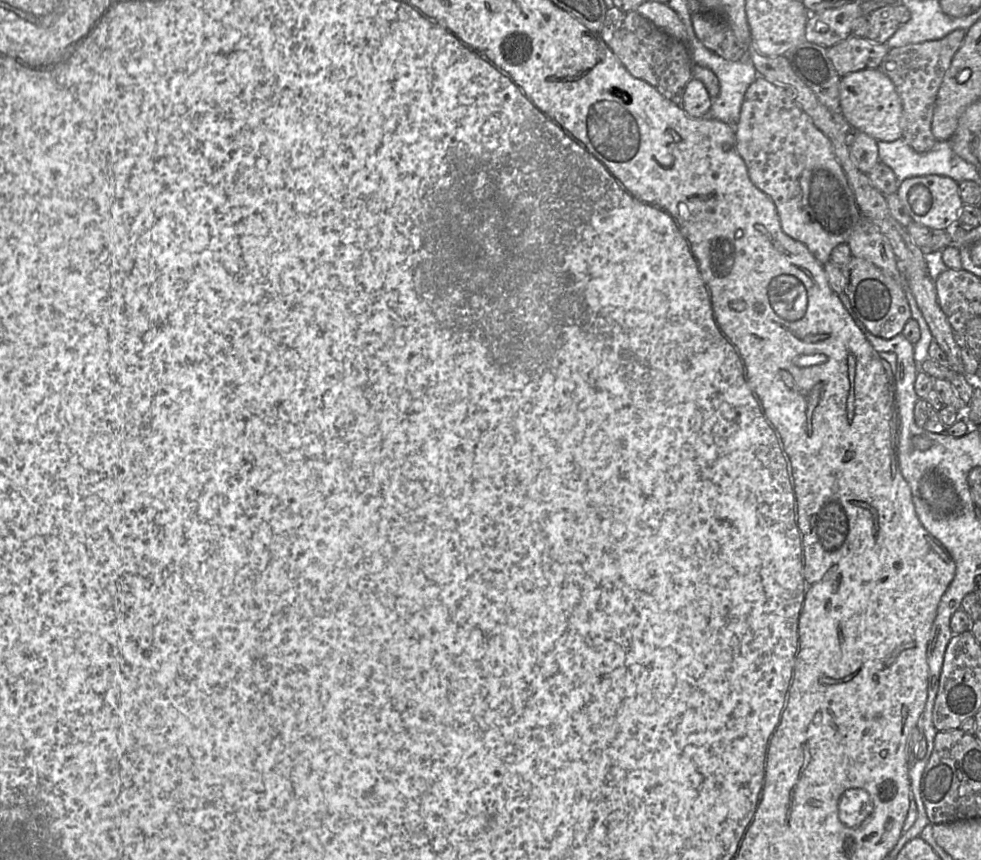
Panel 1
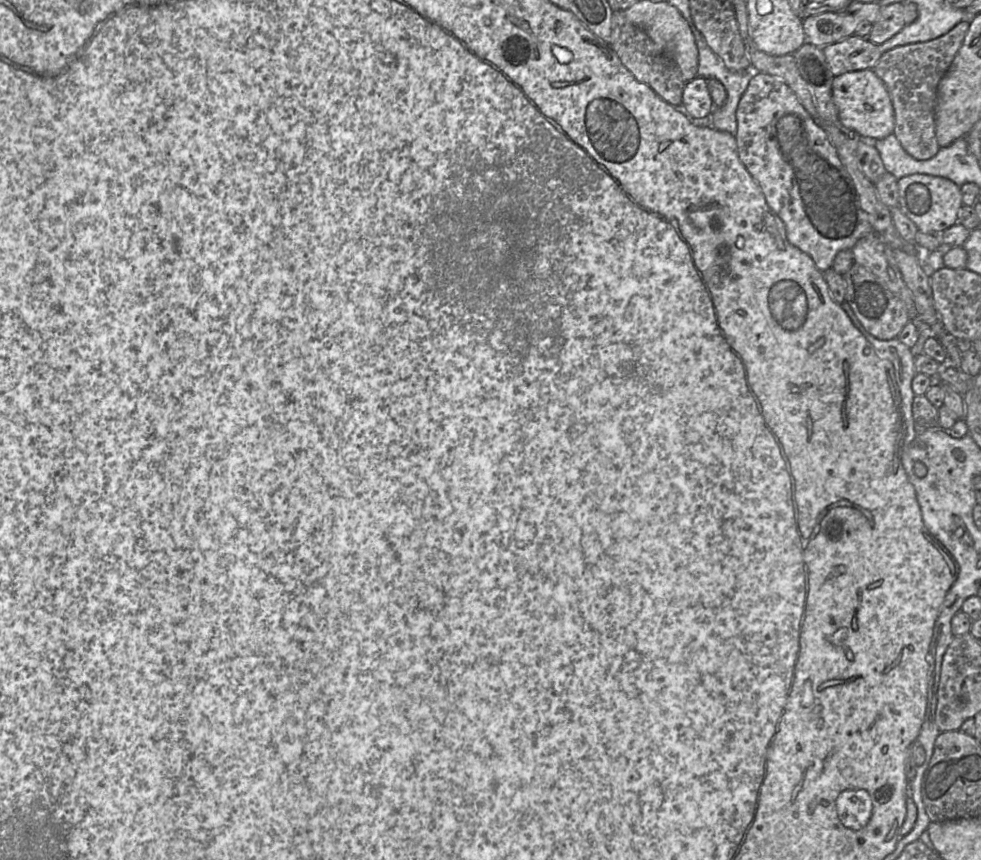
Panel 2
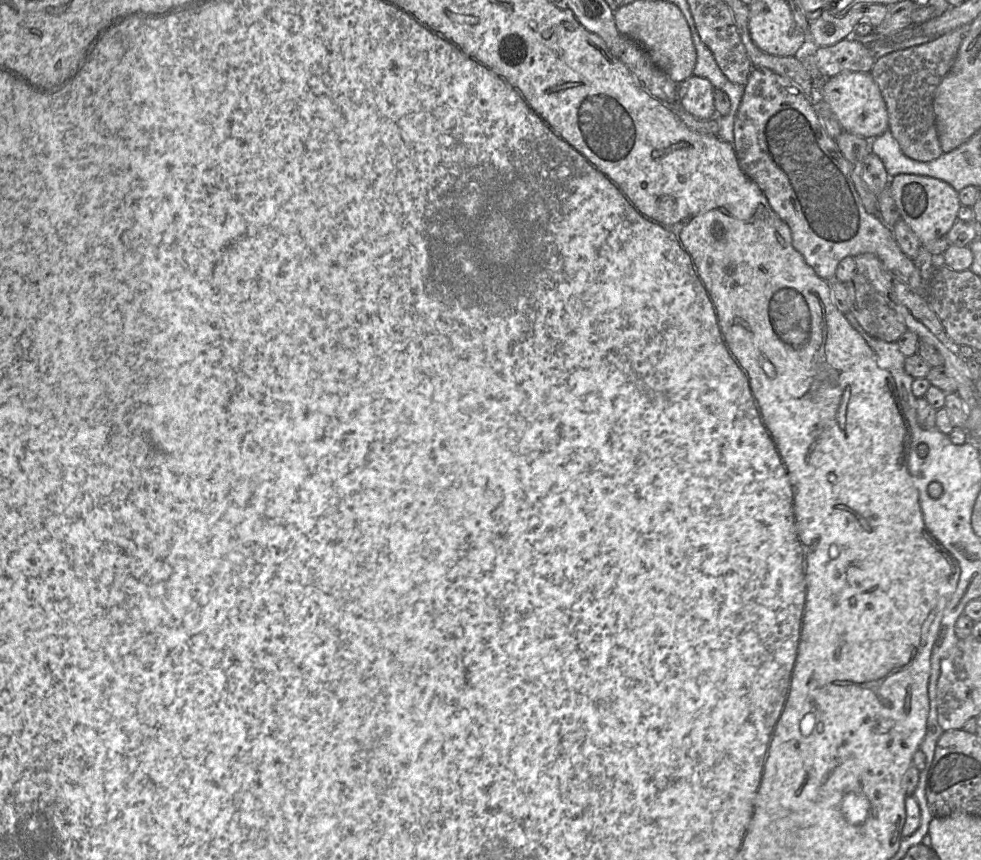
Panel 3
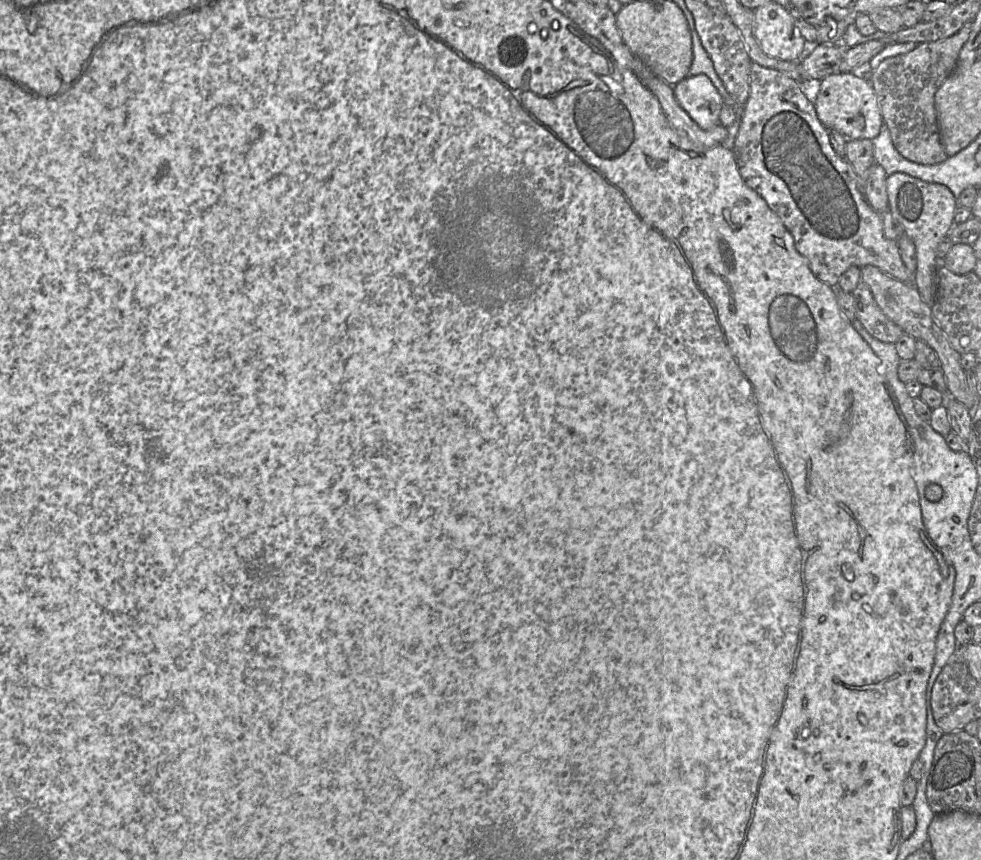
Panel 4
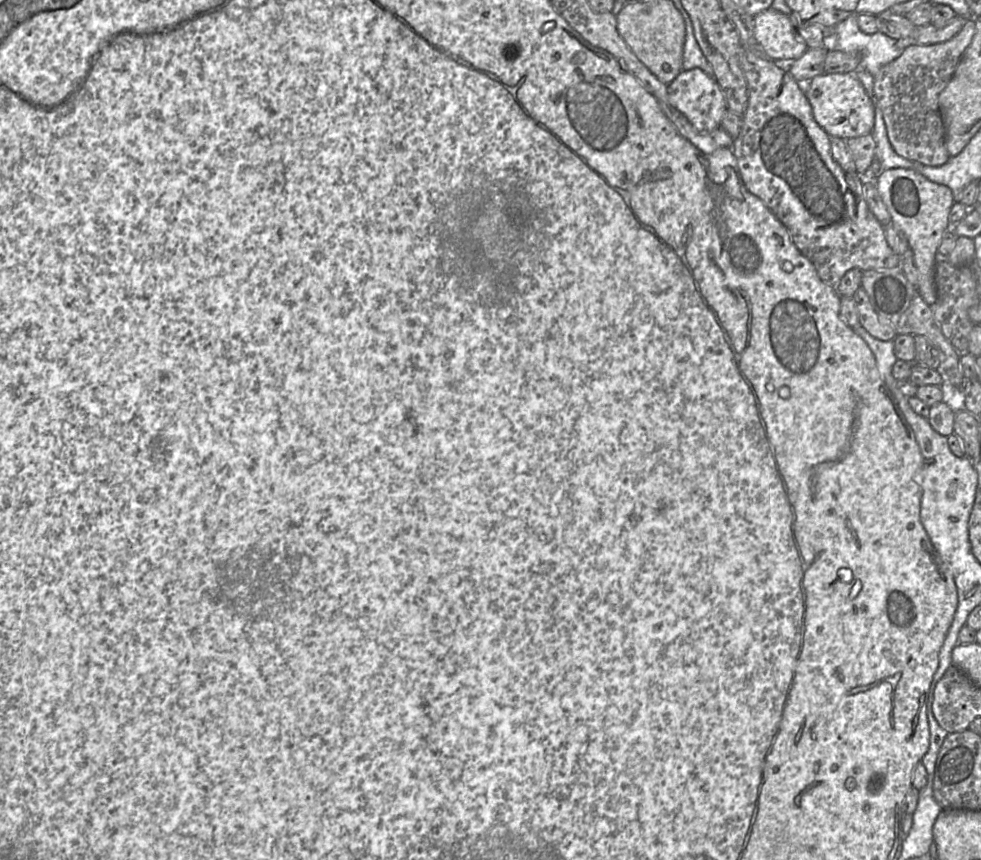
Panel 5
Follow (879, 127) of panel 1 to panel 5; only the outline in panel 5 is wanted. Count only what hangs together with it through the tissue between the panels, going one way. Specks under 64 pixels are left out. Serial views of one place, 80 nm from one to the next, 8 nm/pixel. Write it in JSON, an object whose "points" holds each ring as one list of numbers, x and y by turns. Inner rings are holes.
{"points":[[853,73,821,74,808,82,805,93,817,124,830,136,848,140,872,133,875,102]]}

